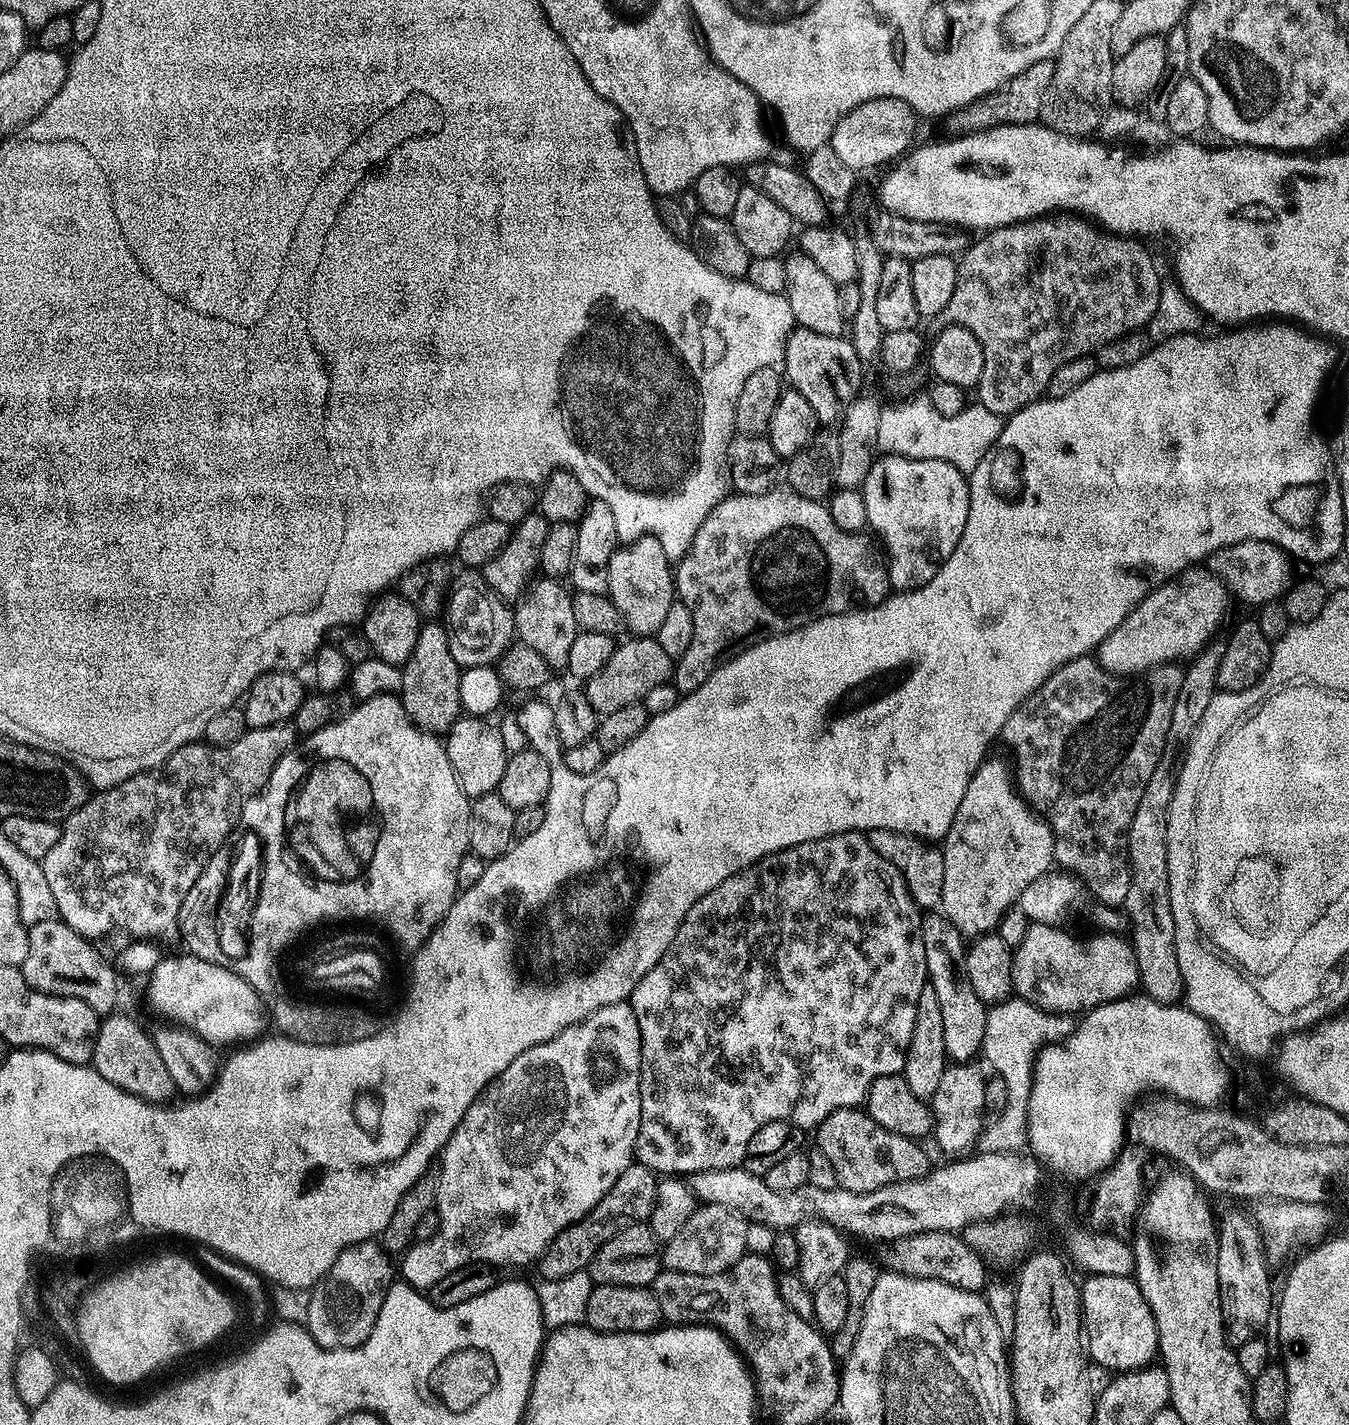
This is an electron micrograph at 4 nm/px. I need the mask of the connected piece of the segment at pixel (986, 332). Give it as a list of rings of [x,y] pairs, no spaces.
[[[1047,214],[1037,216],[1035,220],[1022,220],[1014,224],[1007,224],[1004,228],[994,228],[983,233],[981,240],[973,239],[968,249],[963,252],[958,260],[958,283],[954,285],[954,294],[946,305],[946,310],[934,318],[937,329],[947,328],[949,324],[957,324],[966,330],[970,330],[978,338],[978,342],[984,344],[985,369],[1000,368],[1000,376],[1004,380],[985,379],[982,388],[985,388],[982,403],[986,410],[998,414],[1001,418],[1007,418],[1020,408],[1025,408],[1033,400],[1041,399],[1047,393],[1050,386],[1050,377],[1058,366],[1070,362],[1073,358],[1082,358],[1095,353],[1106,342],[1118,338],[1127,332],[1143,329],[1150,322],[1151,315],[1158,307],[1158,298],[1162,276],[1156,273],[1156,264],[1152,256],[1143,248],[1141,241],[1119,234],[1113,234],[1107,230],[1101,230],[1095,223],[1089,222],[1080,214]]]

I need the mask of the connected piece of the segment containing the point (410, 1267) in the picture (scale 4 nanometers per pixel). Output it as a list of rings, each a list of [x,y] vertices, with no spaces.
[[[621,1002],[619,1004],[611,1004],[610,1006],[602,1006],[594,1014],[590,1014],[585,1020],[580,1020],[577,1024],[571,1024],[566,1030],[562,1030],[552,1040],[542,1042],[538,1046],[530,1046],[530,1050],[526,1050],[522,1054],[518,1054],[518,1058],[514,1058],[514,1062],[510,1062],[510,1066],[506,1066],[506,1070],[502,1070],[502,1074],[498,1074],[489,1082],[487,1088],[481,1092],[479,1098],[470,1106],[470,1110],[466,1110],[466,1114],[462,1118],[462,1122],[458,1122],[458,1126],[452,1131],[452,1136],[448,1139],[448,1144],[444,1147],[442,1155],[439,1157],[440,1172],[438,1171],[438,1179],[436,1182],[436,1207],[435,1212],[440,1219],[440,1225],[437,1226],[436,1232],[428,1240],[422,1240],[413,1243],[411,1247],[403,1253],[402,1259],[399,1261],[398,1272],[402,1275],[403,1283],[409,1284],[411,1288],[421,1290],[431,1290],[438,1282],[442,1282],[442,1278],[446,1274],[450,1274],[454,1270],[458,1270],[467,1264],[486,1264],[489,1266],[497,1266],[496,1264],[532,1264],[535,1265],[539,1261],[540,1255],[544,1253],[550,1246],[550,1242],[562,1230],[566,1230],[566,1226],[570,1226],[574,1222],[578,1222],[586,1214],[590,1214],[590,1210],[594,1210],[594,1206],[598,1206],[598,1202],[602,1202],[602,1198],[610,1190],[610,1186],[614,1186],[614,1182],[618,1182],[618,1178],[622,1178],[622,1170],[626,1170],[634,1163],[634,1153],[636,1150],[636,1139],[638,1138],[638,1126],[640,1125],[640,1031],[638,1030],[638,1022],[634,1018],[634,1010],[631,1003]]]

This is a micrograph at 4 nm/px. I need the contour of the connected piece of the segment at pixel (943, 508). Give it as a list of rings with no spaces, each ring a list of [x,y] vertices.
[[[876,458],[873,465],[870,466],[868,477],[865,478],[862,491],[866,498],[866,514],[868,515],[868,528],[878,537],[879,543],[884,543],[883,551],[886,553],[886,563],[888,566],[888,582],[896,592],[909,592],[911,588],[921,588],[926,582],[930,582],[930,578],[934,578],[934,574],[938,574],[938,570],[946,562],[946,558],[950,558],[950,554],[954,554],[954,546],[958,546],[958,538],[962,538],[962,530],[964,529],[964,518],[966,509],[970,506],[970,494],[966,491],[965,473],[958,471],[957,468],[949,468],[946,462],[941,460],[906,460],[903,458]]]

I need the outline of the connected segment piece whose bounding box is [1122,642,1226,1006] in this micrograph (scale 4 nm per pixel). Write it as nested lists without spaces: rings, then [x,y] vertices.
[[[1223,642],[1209,643],[1199,654],[1192,657],[1190,663],[1184,668],[1182,687],[1178,690],[1178,699],[1174,702],[1174,714],[1170,714],[1170,730],[1166,734],[1166,746],[1162,746],[1162,758],[1158,758],[1158,766],[1154,766],[1154,774],[1150,774],[1150,782],[1146,782],[1146,791],[1138,801],[1138,810],[1134,810],[1134,822],[1130,822],[1128,831],[1128,864],[1132,867],[1130,890],[1126,894],[1126,902],[1122,911],[1127,923],[1132,928],[1130,943],[1140,975],[1140,988],[1143,995],[1160,1004],[1179,1005],[1184,998],[1184,983],[1182,970],[1178,970],[1178,954],[1174,946],[1174,914],[1170,910],[1170,890],[1168,889],[1168,807],[1176,793],[1175,773],[1179,772],[1180,765],[1186,756],[1188,741],[1196,732],[1202,714],[1206,714],[1206,706],[1215,698],[1218,691],[1218,662],[1222,662],[1222,654],[1226,654]]]

